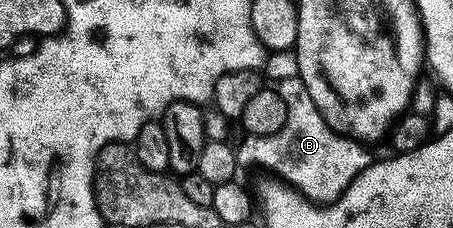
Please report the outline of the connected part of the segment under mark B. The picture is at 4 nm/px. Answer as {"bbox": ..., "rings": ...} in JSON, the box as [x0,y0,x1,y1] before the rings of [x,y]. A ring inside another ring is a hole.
{"bbox":[236,77,375,205],"rings":[[[285,77],[276,82],[275,88],[283,103],[287,103],[287,123],[283,123],[275,135],[246,136],[245,142],[236,146],[238,166],[242,170],[252,165],[266,169],[269,172],[266,174],[280,179],[316,204],[328,205],[337,201],[353,180],[373,164],[375,157],[369,154],[370,146],[333,130],[323,119],[319,107],[315,107],[315,99],[311,99],[300,77]]]}

